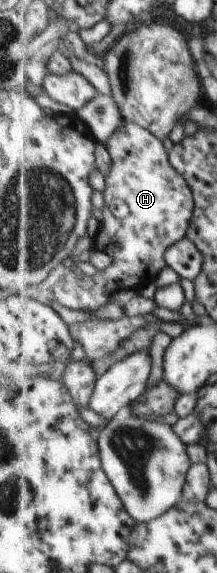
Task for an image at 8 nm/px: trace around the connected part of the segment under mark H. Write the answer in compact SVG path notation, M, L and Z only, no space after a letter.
M123 122L116 133L110 137L108 151L112 157L112 169L105 178L104 203L101 208L103 218L100 224L95 224L93 238L95 249L105 252L112 260L109 268L100 270L94 277L84 276L80 279L72 267L58 265L52 273L32 290L32 295L42 303L50 305L50 301L66 307L66 309L79 311L96 311L102 305L111 301L110 297L124 289L140 291L154 279L158 273L167 266L165 253L174 243L188 236L190 225L192 225L195 199L193 190L185 177L178 173L177 169L170 163L169 153L164 143L152 135L145 127L140 127L134 122Z

